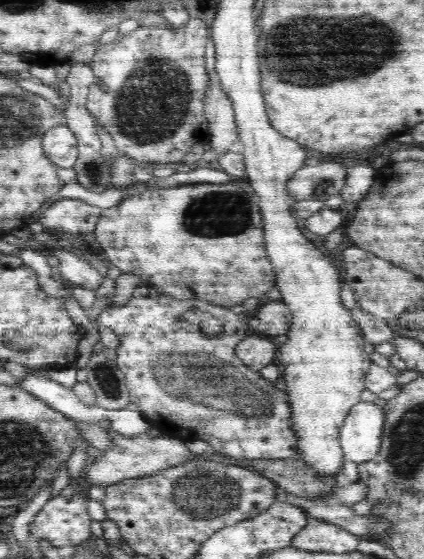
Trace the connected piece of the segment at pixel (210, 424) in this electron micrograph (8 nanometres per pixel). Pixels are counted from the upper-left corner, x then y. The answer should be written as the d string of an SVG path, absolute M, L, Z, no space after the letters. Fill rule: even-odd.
M161 294L161 296L157 298L152 298L151 295L145 297L132 296L125 303L115 302L112 306L109 305L98 315L96 323L98 325L104 325L104 327L110 327L113 333L121 340L120 345L116 348L115 362L123 372L131 402L132 404L136 403L136 407L140 405L140 409L142 409L141 415L144 415L146 421L148 421L153 428L160 430L160 433L169 437L178 437L186 442L204 440L206 443L210 444L216 452L229 457L234 457L237 460L242 458L245 460L294 460L298 458L298 454L296 454L296 436L294 436L293 431L291 431L289 423L291 408L290 405L287 404L286 393L282 393L282 391L276 389L273 383L266 381L260 372L252 370L250 366L246 366L246 364L240 360L238 354L236 354L237 345L248 334L248 330L242 321L241 315L236 314L230 310L230 308L225 308L206 300L177 300L172 296ZM188 310L202 310L209 313L211 316L214 316L216 319L220 319L220 321L222 321L222 335L214 335L214 337L211 335L203 335L197 325L181 321L181 319L179 319L180 314Z

